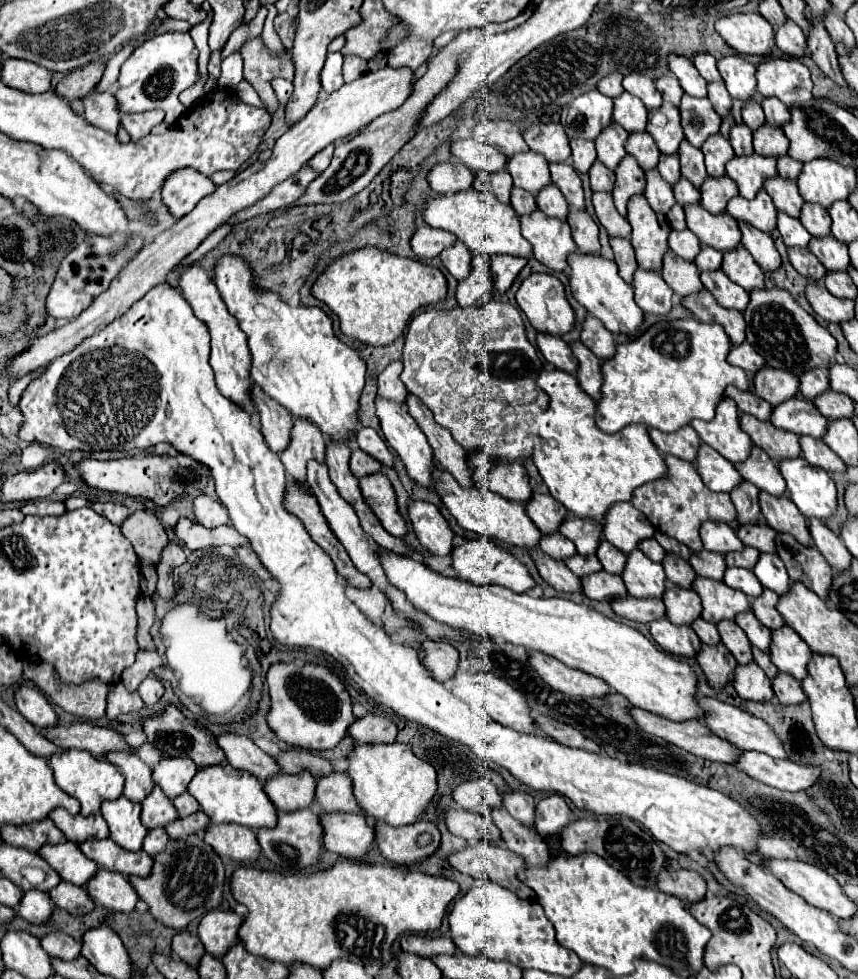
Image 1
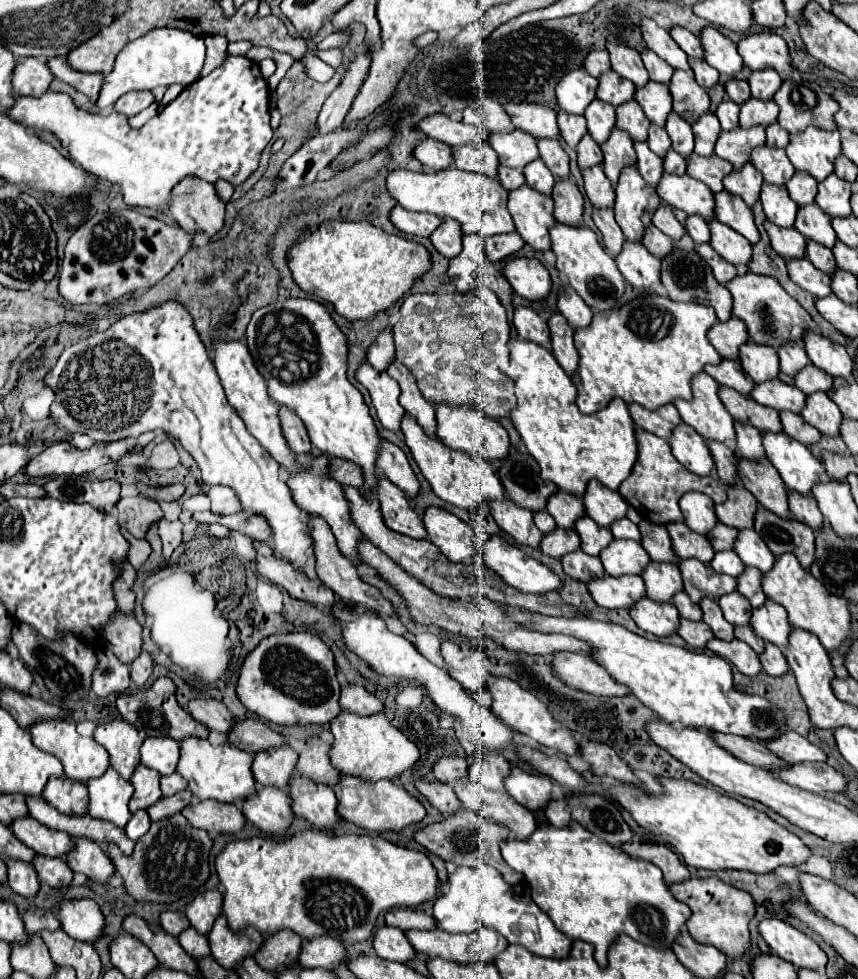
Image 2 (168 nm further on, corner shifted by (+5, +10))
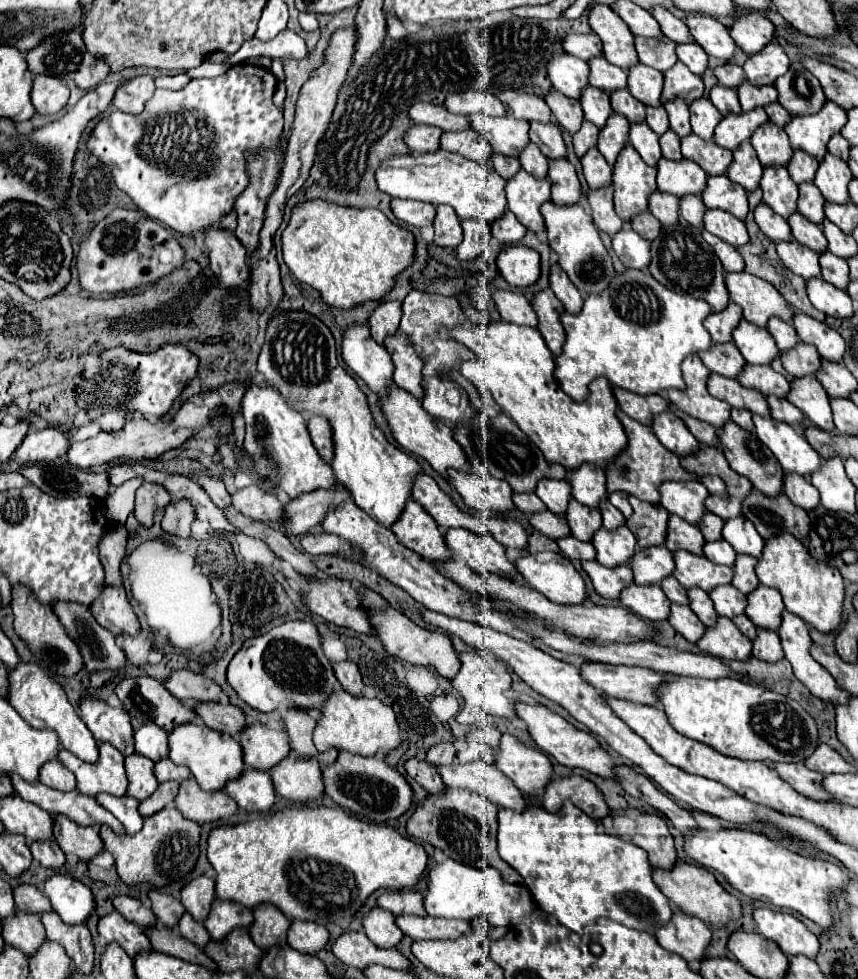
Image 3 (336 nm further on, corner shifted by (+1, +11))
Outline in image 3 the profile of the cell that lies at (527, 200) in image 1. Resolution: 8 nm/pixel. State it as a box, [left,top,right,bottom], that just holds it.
[493,151,521,179]

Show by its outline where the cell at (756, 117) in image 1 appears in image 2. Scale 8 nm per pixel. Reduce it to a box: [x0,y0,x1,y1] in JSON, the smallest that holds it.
[725,80,751,104]

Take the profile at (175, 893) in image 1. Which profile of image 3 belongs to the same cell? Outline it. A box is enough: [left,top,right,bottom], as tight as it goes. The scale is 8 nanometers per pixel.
[99,805,201,889]

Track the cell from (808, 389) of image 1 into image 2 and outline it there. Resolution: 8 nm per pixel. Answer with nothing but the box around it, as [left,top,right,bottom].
[779,344,809,376]

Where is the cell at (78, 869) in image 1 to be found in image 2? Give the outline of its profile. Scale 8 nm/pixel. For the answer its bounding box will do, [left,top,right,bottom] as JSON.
[11,816,75,858]

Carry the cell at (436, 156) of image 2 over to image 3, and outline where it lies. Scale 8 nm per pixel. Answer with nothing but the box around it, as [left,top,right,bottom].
[403,125,441,153]

